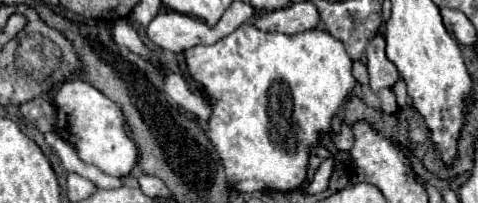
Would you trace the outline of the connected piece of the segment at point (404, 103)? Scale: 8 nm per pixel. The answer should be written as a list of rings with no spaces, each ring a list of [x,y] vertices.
[[[400,79],[392,89],[394,89],[394,95],[396,95],[396,103],[398,103],[398,107],[400,107],[400,109],[408,109],[410,103],[408,103],[408,93],[406,93],[406,85],[404,85],[404,81]]]

